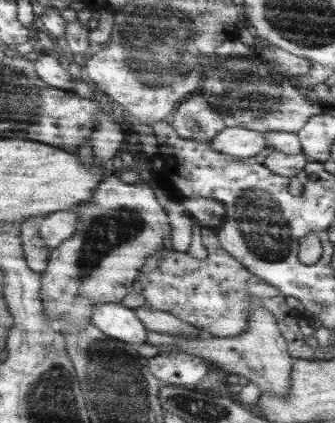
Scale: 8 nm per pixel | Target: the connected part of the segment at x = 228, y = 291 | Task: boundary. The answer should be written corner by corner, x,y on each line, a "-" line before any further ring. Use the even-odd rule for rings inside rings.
197,226
195,237
201,240
207,251
204,259
192,258
186,252
172,252
164,247
145,259
131,285
133,291
144,297
145,304
189,323
202,332
202,335
214,340
240,335
247,326
249,305
259,303
275,319
280,336
287,345
288,356
291,359
312,359
314,349
306,345
296,322
301,313
286,306
285,295
280,295
275,287
248,273
239,261
228,255
220,247
214,229

